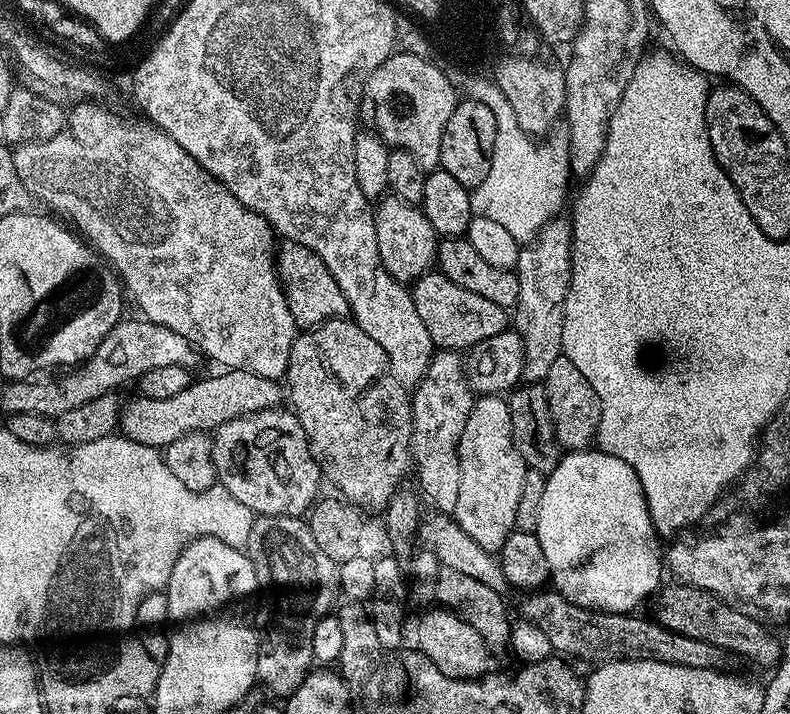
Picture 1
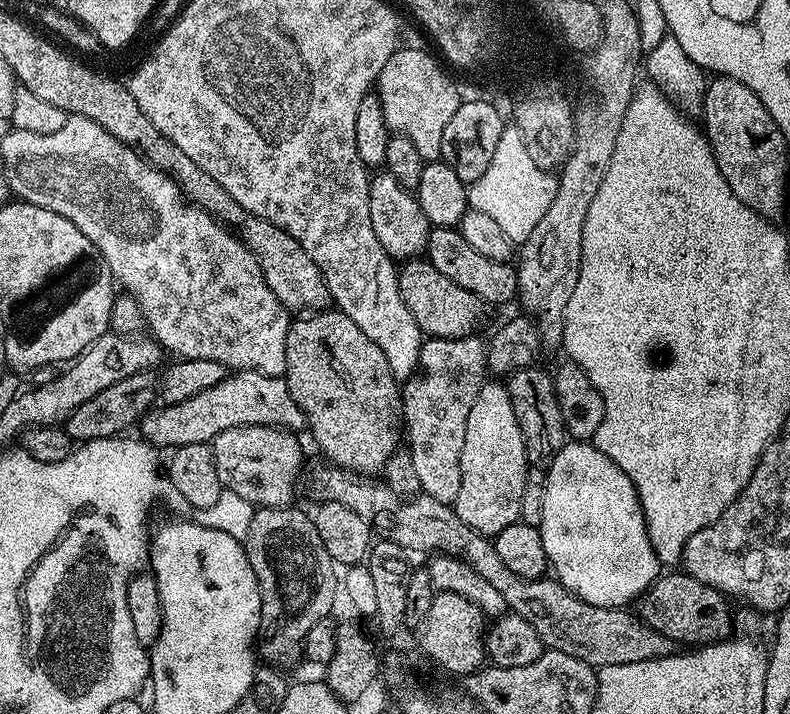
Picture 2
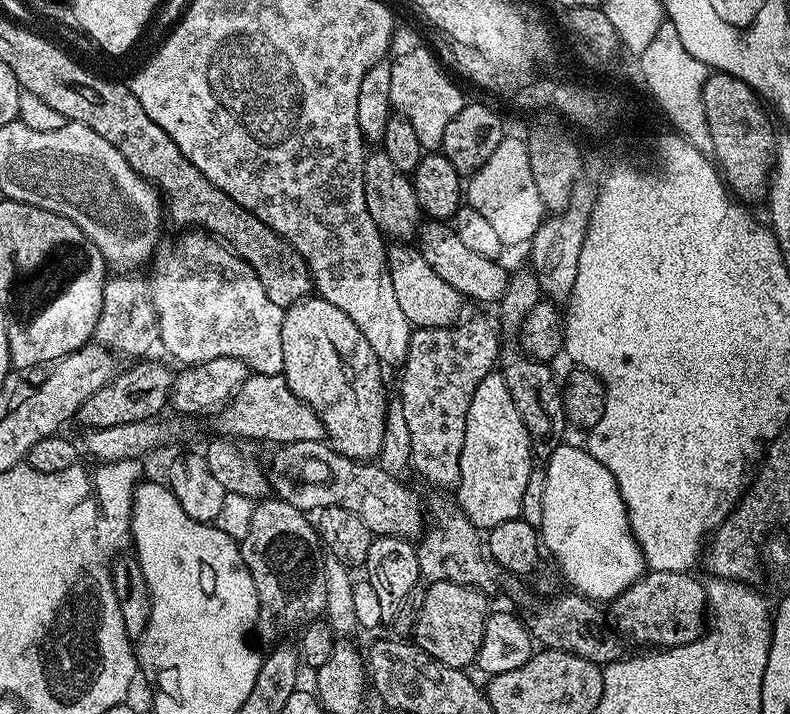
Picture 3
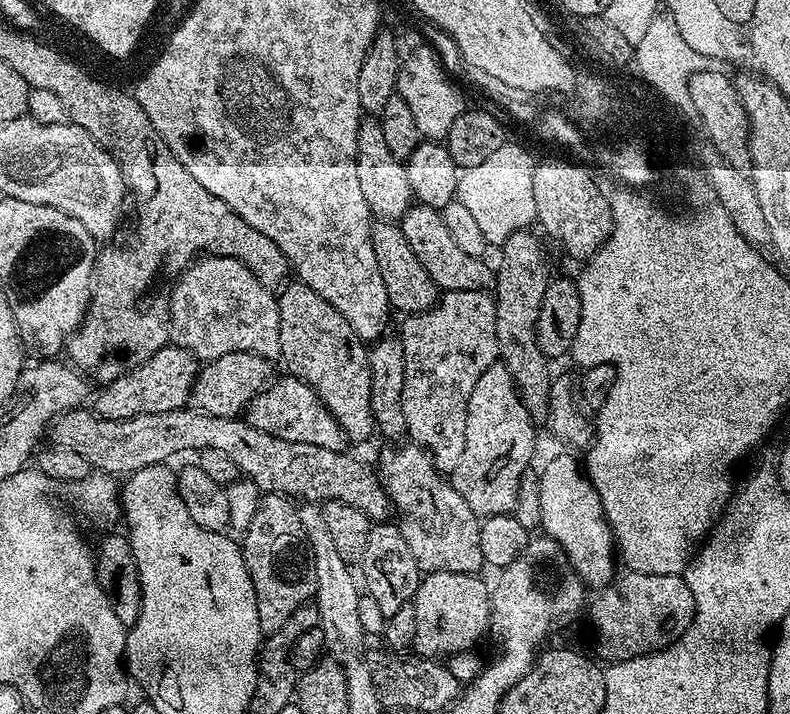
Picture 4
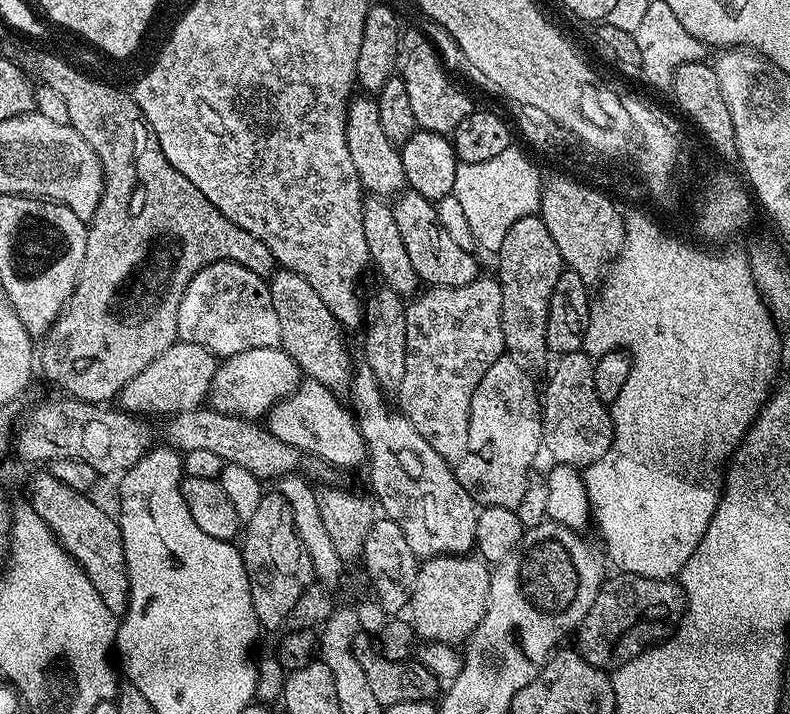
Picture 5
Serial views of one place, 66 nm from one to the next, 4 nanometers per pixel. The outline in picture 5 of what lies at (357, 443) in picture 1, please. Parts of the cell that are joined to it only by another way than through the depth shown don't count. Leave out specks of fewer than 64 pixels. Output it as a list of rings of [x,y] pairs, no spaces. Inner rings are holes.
[[[288,268],[273,271],[268,280],[270,302],[278,314],[280,347],[299,366],[301,373],[309,380],[322,382],[331,392],[343,393],[352,383],[354,363],[348,353],[348,344],[344,341],[342,326],[330,314],[326,302],[314,294],[314,286]]]

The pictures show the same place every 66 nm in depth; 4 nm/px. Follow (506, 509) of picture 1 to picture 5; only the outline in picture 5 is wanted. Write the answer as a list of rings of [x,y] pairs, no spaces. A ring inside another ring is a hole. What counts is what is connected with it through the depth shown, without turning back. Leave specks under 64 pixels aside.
[[[505,354],[482,374],[482,382],[474,390],[474,398],[470,398],[470,438],[466,438],[466,454],[455,461],[454,471],[458,482],[471,494],[477,505],[489,508],[502,506],[516,508],[522,502],[522,494],[526,494],[526,482],[533,467],[532,459],[542,448],[544,425],[542,423],[542,396],[538,384],[532,381],[532,376],[521,361]]]

